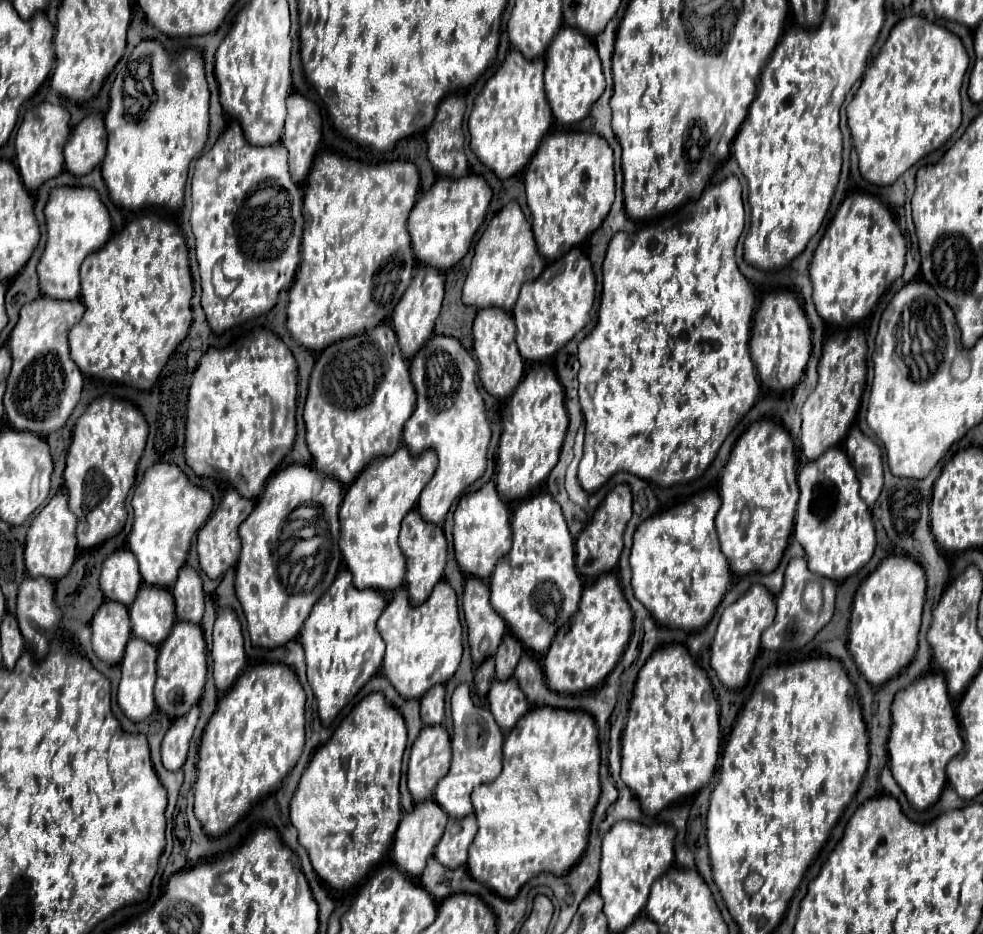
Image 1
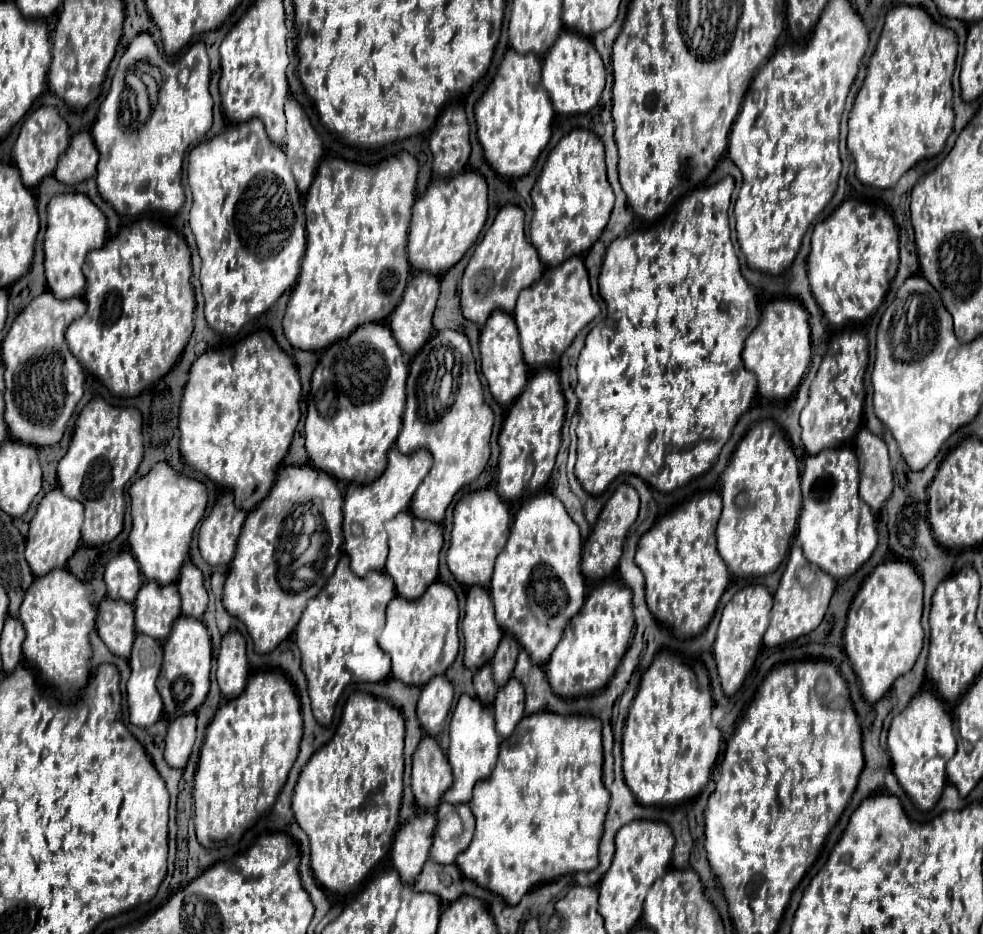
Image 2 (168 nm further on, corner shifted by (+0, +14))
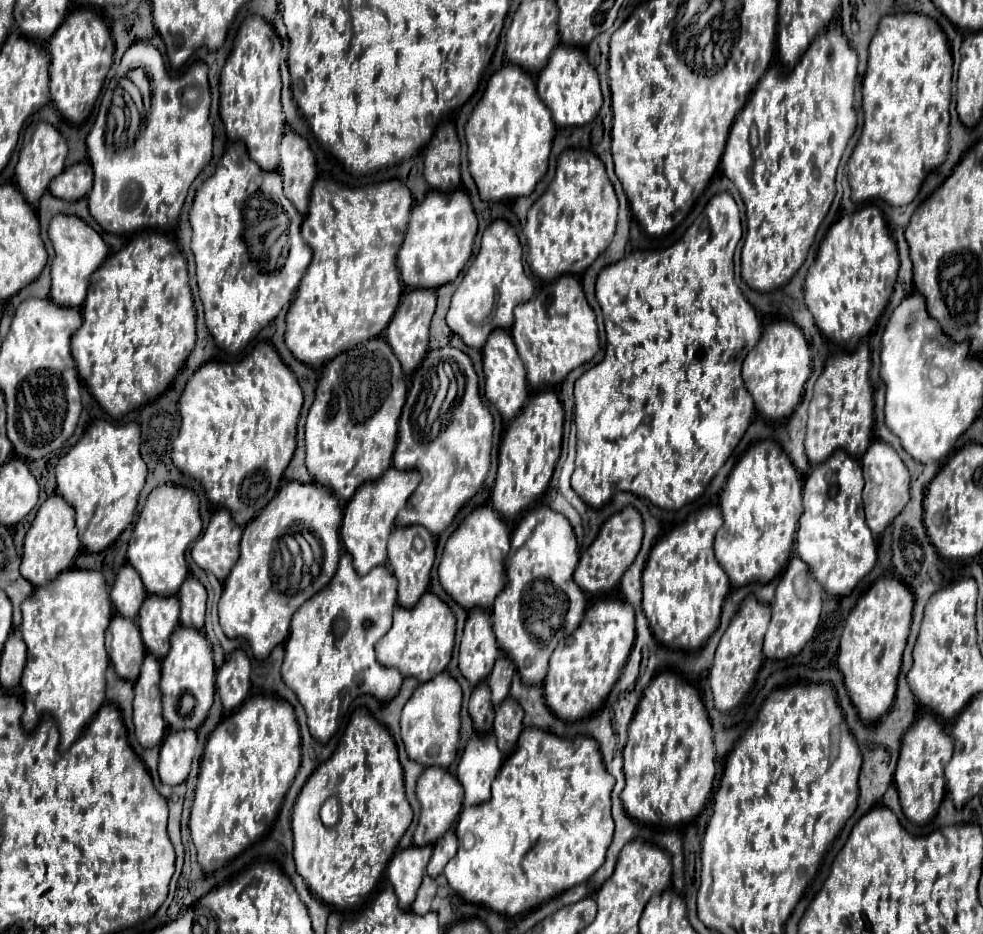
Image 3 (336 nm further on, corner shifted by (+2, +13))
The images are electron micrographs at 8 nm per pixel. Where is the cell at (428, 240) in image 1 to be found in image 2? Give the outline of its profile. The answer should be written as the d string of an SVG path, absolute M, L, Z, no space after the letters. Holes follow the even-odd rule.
M465 170L459 176L435 176L425 194L417 198L411 216L407 254L415 270L427 270L441 276L455 266L463 254L477 242L479 232L487 220L487 182L475 170Z

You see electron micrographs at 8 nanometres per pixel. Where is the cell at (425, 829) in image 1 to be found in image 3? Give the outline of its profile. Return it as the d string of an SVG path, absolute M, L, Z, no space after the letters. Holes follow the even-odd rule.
M431 845L427 847L409 847L395 853L387 867L387 879L393 885L401 909L411 909L421 877L431 857Z

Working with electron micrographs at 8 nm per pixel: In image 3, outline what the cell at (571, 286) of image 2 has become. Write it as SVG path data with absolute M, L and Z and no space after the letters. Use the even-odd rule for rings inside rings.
M563 275L543 287L535 301L519 305L515 309L511 337L525 363L527 381L537 391L561 385L575 367L591 361L599 351L599 333L595 313L583 295L579 279Z

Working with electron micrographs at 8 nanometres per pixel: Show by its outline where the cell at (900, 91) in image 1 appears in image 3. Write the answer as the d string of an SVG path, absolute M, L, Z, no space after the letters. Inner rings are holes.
M895 13L881 19L869 45L869 61L863 79L865 123L857 147L847 163L847 179L851 185L851 199L855 203L877 197L893 207L907 205L917 197L927 173L945 161L949 151L951 75L953 59L947 37L931 17Z

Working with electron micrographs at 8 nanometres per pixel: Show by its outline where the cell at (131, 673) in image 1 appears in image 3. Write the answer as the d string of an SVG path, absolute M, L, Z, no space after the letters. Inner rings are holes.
M147 653L141 665L141 675L135 683L135 701L133 701L135 737L145 749L161 745L167 729L161 715L159 679L161 679L159 661Z

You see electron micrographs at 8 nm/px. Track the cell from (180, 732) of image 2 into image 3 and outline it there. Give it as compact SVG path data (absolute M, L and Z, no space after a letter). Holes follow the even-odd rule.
M191 729L167 733L159 753L159 779L165 785L185 783L191 769L195 747L197 735Z

